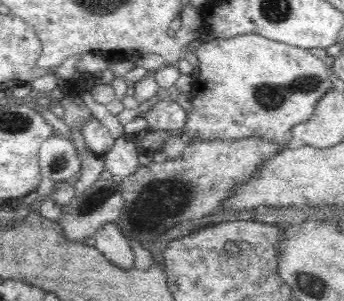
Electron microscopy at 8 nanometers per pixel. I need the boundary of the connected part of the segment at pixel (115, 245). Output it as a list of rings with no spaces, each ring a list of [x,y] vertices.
[[[115,221],[106,222],[93,237],[94,247],[102,252],[115,267],[122,270],[134,268],[134,252],[128,240],[118,232]]]

